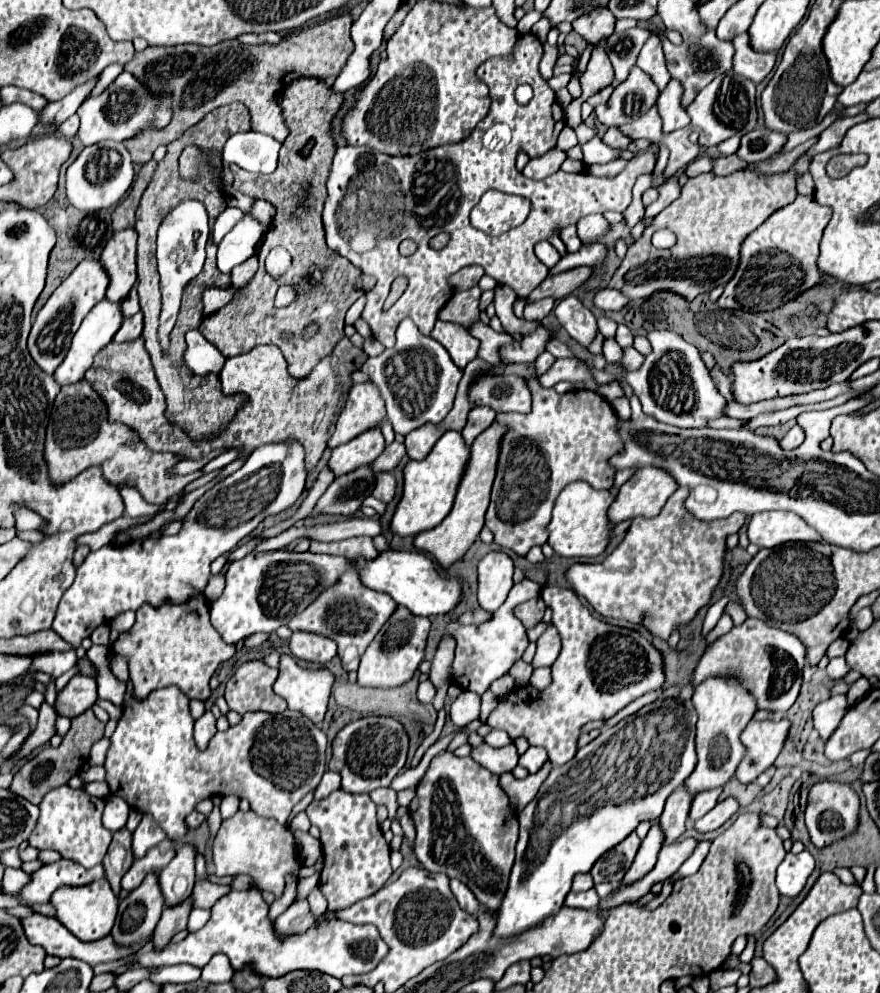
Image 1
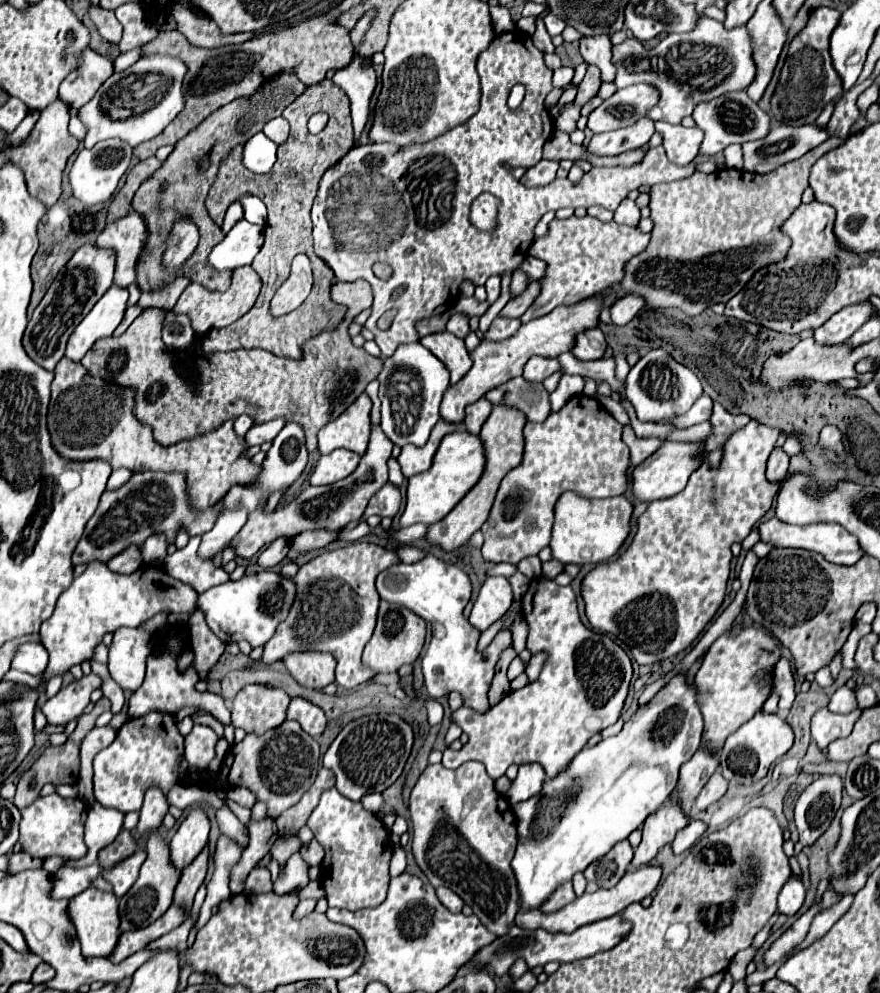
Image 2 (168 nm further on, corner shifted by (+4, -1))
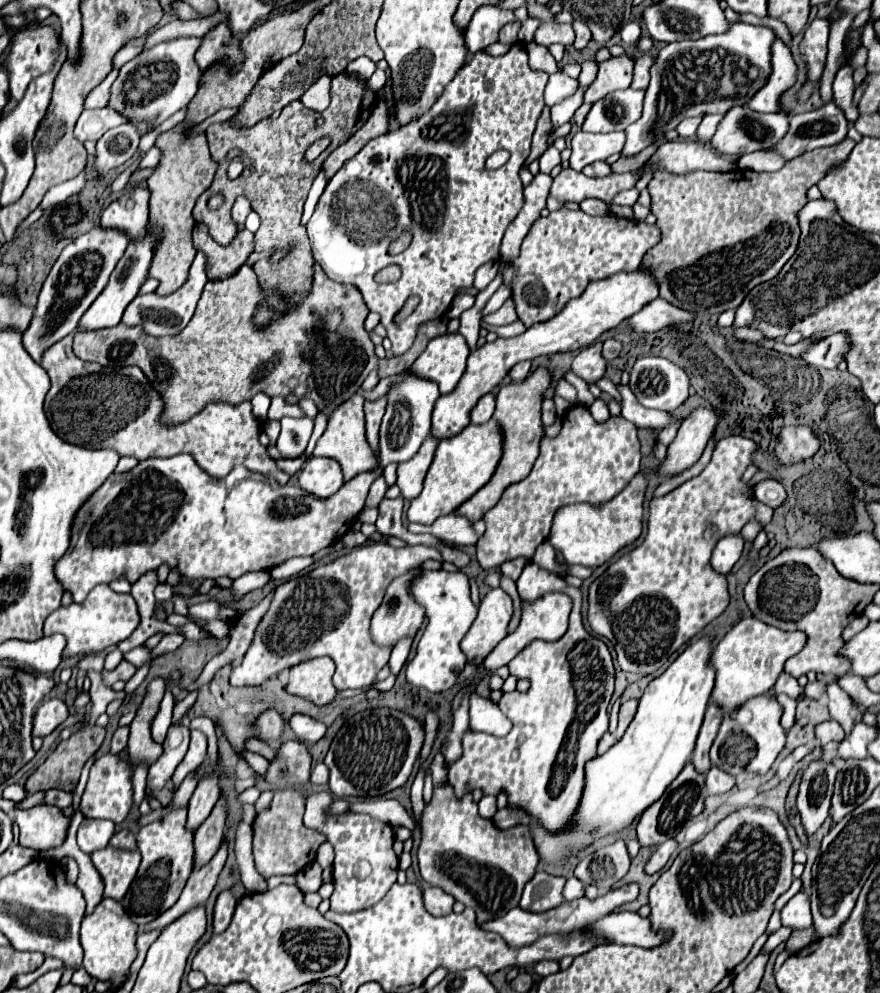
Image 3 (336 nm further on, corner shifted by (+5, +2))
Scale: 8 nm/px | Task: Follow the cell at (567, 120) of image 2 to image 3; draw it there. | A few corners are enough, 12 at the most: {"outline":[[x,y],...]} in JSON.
{"outline":[[628,56],[598,64],[584,102],[594,104],[632,82]]}

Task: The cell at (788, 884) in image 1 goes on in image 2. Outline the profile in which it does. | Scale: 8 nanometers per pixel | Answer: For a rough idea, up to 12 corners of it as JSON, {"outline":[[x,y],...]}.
{"outline":[[789,877],[779,893],[779,913],[791,917],[805,901],[803,883]]}

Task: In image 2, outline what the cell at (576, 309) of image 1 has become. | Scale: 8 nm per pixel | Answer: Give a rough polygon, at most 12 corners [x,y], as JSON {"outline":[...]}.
{"outline":[[593,329],[577,337],[571,353],[581,361],[603,359],[607,341]]}

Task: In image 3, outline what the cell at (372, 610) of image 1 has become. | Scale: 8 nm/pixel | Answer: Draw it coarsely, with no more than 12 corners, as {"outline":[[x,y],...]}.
{"outline":[[366,542],[280,584],[230,684],[316,656],[338,690],[390,648],[370,618],[432,546]]}

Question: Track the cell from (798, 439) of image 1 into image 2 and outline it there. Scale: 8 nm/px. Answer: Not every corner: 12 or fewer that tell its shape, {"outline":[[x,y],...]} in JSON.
{"outline":[[775,449],[767,461],[767,481],[783,481],[789,457]]}

